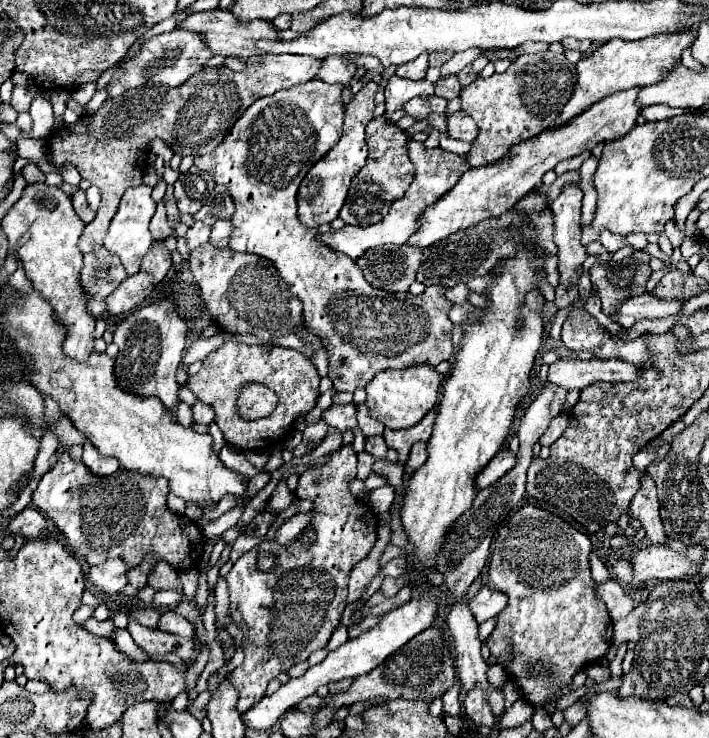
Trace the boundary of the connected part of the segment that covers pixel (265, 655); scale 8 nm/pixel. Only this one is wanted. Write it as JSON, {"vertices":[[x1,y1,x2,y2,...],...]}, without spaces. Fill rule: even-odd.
{"vertices":[[342,444,340,450,334,450,334,452,328,454,328,462,326,462,326,464,314,466,314,468,306,468,306,470,300,474,300,478,298,478,298,488,294,490,294,496,296,496,296,498,308,498,308,500,314,504,314,508,312,508,312,520,310,520,308,526,302,530,302,532,308,532,308,528,316,528,316,540,314,540,312,544,308,544,308,548,304,548,304,544,296,544,296,540,292,540,292,542,284,544,284,546,280,546,280,544,258,544,258,546,254,546,252,550,248,550,248,552,232,566,232,570,230,570,228,576,226,576,228,590,230,590,232,620,234,620,234,622,242,628,242,632,244,632,244,644,242,644,244,654,246,654,246,656,244,656,244,662,242,662,238,668,234,668,234,670,230,672,234,686,240,688,240,702,236,704,236,708,238,708,240,712,248,712,256,702,260,702,260,700,266,696,266,686,268,686,268,682,270,682,272,678,276,678,280,672,286,672,292,664,306,660,314,650,324,648,326,642,328,642,328,638,330,638,330,634,332,634,332,630,334,630,334,628,338,626,338,622,340,622,340,616,342,616,342,612,344,612,344,608,346,608,346,604,348,604,348,602,346,602,346,596,348,596,348,574,350,574,352,566,358,564,362,558,366,558,368,552,372,550,372,546,374,546,374,542,376,542,376,528,378,528,378,518,376,518,374,510,370,508,370,504,362,504,362,502,350,492,350,488,348,488,350,482,356,478,356,464,358,464,358,456,356,456,354,448,352,448,350,444],[260,552,272,552,272,554,276,554,276,566,274,566,270,572,260,572,260,570,256,568,256,556,258,556]]}

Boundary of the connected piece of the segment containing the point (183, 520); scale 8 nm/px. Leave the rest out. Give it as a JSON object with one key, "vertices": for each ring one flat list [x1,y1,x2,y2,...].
{"vertices":[[64,452,52,466,52,470,42,476,38,488,32,494,32,504,62,530,70,548,76,550,74,554,82,558,88,566,102,564,104,560,110,558,122,558,128,566,138,566,142,558,154,548,156,558,166,560,174,570,194,568,200,560,206,538,190,518,178,516,168,510,166,494,168,494,168,480,164,478,140,476,138,472,126,468,120,468,112,476,96,476,88,472,88,468,84,468,84,462,72,460,70,454]]}

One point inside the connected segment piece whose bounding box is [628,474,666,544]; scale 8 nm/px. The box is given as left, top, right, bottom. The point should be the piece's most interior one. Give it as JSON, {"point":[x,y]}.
{"point":[644,507]}

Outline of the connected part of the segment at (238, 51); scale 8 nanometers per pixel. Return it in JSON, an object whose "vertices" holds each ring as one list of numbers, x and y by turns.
{"vertices":[[220,8,210,10,210,12,190,14,182,24,178,24,178,28,186,28,186,30,192,30,192,32,204,34,206,44,208,44,208,48,212,48,214,54,236,56,236,58,240,58,240,60,244,60,244,62,248,62,248,60,250,60,252,56,256,56,256,54,264,54,264,52,260,52,260,50,256,48,256,40,262,40,262,38,266,38,266,40,280,40,280,38,278,38,280,30,276,30,272,22,268,22,268,20,252,20,252,22,244,24,244,22,236,20,230,12,220,10]]}

